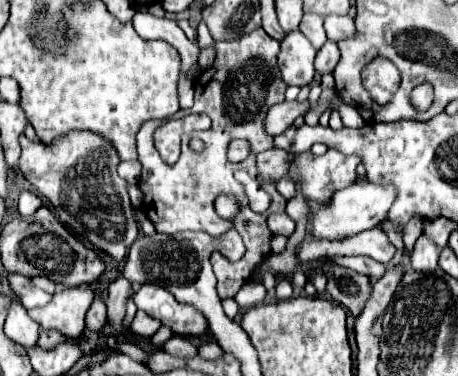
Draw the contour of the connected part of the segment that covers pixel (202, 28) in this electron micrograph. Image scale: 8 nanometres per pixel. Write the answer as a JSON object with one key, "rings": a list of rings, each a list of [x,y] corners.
{"rings":[[[201,21],[197,28],[197,44],[200,49],[212,46],[214,40],[210,35],[207,25]]]}

